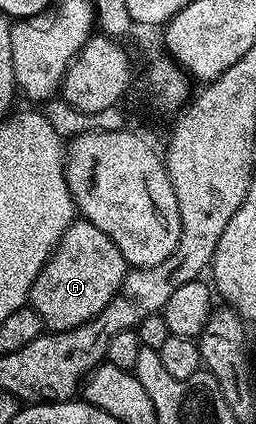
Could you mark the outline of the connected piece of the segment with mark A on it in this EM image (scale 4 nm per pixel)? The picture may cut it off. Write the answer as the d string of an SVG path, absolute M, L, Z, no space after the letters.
M79 218L60 237L54 252L36 277L30 290L29 306L40 313L47 332L71 331L96 317L120 289L128 270L125 257L116 249L108 233L100 233L96 225Z

